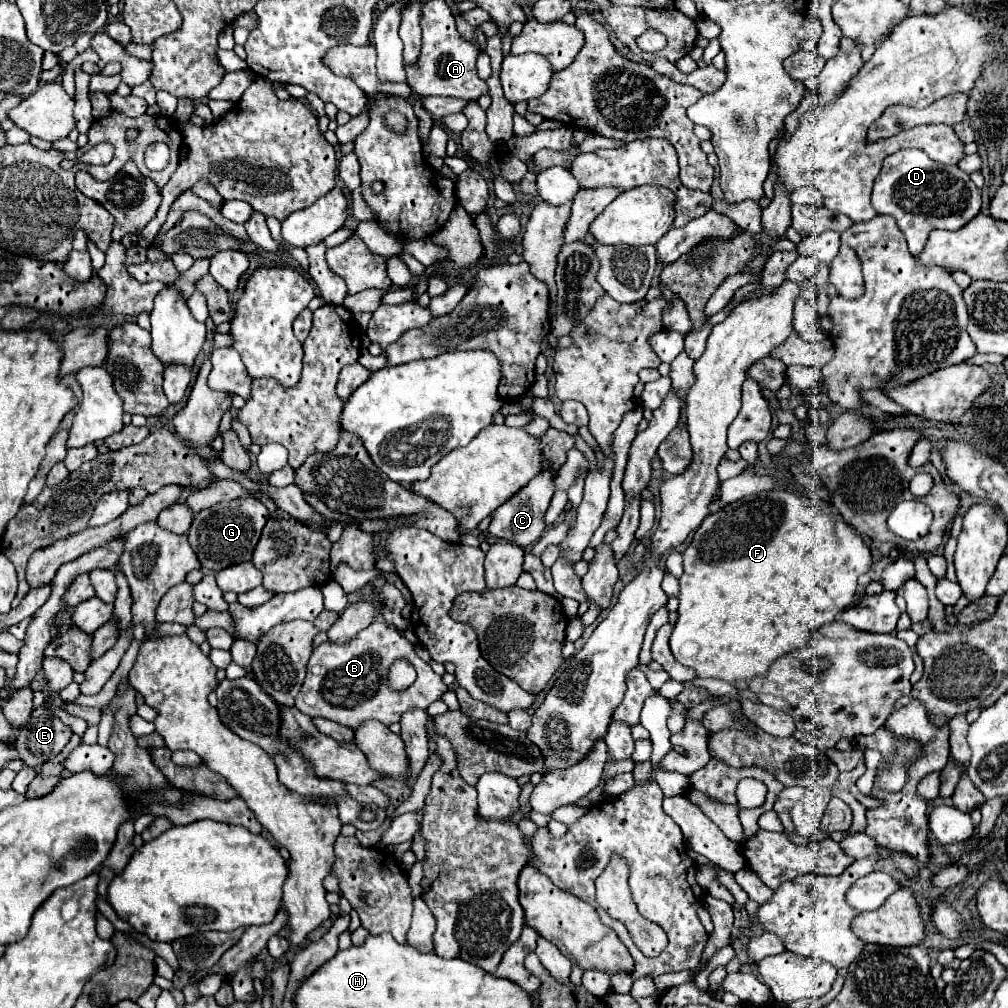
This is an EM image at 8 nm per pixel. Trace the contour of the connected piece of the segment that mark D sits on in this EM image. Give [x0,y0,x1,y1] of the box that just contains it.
[872,150,980,256]

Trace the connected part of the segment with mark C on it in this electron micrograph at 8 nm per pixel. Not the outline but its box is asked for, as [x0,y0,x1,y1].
[488,470,554,548]

